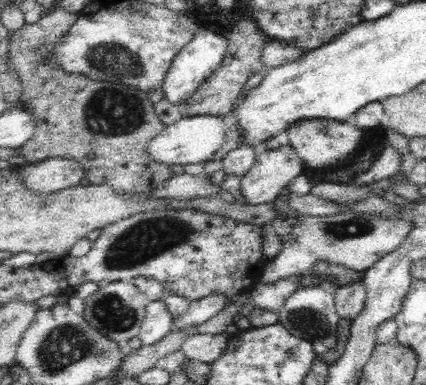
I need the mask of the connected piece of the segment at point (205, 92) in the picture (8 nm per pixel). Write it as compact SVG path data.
M239 19L235 22L233 29L227 35L227 42L229 43L227 43L227 49L221 63L205 79L201 87L197 87L197 91L191 93L188 103L181 106L183 118L195 117L195 115L225 117L236 105L241 89L249 81L249 77L266 72L267 67L261 62L261 55L265 45L269 42L269 38L262 32L262 29L259 29L256 20Z

